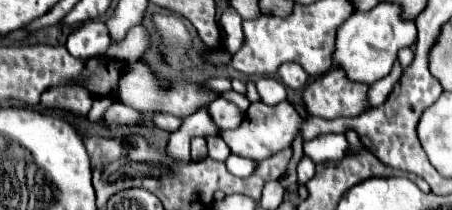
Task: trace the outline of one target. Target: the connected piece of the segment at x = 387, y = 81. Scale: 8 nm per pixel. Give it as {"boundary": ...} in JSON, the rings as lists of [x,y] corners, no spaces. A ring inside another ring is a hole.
{"boundary":[[[395,63],[393,69],[391,69],[391,73],[387,77],[383,77],[383,79],[379,79],[379,81],[373,83],[373,89],[369,91],[371,93],[369,101],[373,103],[373,107],[379,107],[381,103],[385,103],[389,91],[393,89],[393,85],[397,83],[399,77],[401,77],[401,69],[399,69],[399,63]]]}

